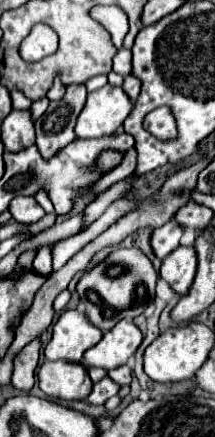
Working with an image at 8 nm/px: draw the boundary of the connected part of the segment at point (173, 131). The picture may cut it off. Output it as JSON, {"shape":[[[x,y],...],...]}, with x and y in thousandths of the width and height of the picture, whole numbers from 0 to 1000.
{"shape":[[[730,247],[712,256],[693,256],[674,265],[674,297],[693,297],[721,316],[749,320],[795,320],[823,311],[823,288],[805,279],[805,261],[795,252],[767,247]]]}

